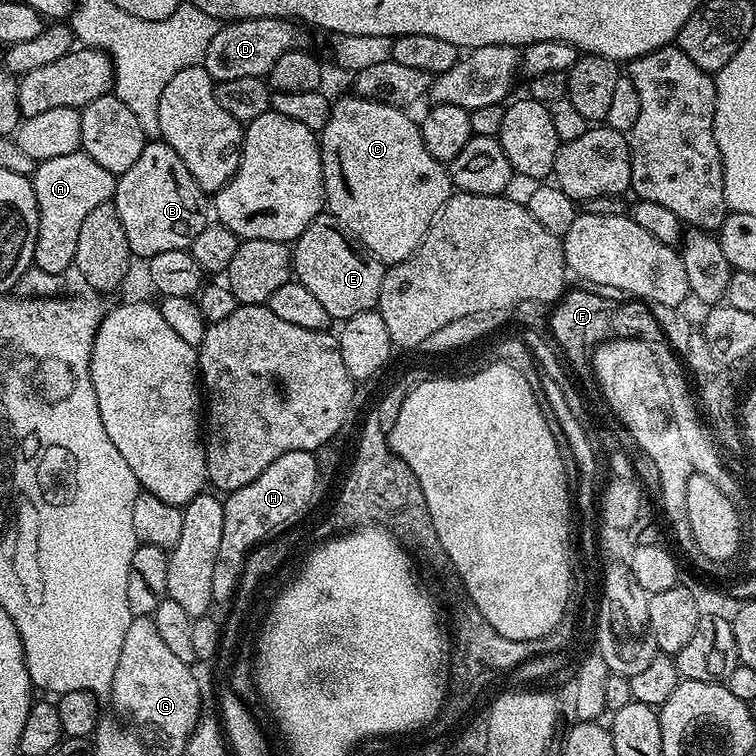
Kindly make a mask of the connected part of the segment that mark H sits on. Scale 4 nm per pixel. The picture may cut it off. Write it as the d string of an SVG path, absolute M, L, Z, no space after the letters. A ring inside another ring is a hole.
M302 450L287 452L274 458L274 462L270 462L270 466L266 466L266 470L262 470L254 482L227 493L222 518L222 542L218 545L218 558L214 562L210 586L213 605L228 606L233 603L249 553L275 533L276 524L284 523L303 507L303 503L307 503L313 481L322 478L322 468L320 464L316 465L316 458L313 453Z

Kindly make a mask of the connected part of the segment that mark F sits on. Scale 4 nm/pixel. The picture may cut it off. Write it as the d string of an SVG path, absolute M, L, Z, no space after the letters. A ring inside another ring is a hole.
M580 288L574 289L573 292L572 289L565 291L550 312L553 336L551 339L572 368L574 366L591 369L592 353L596 345L606 340L660 342L665 339L659 318L652 313L655 311L645 301L635 298L611 300L608 297L611 295L601 294L596 290L588 291L592 292L583 292Z

